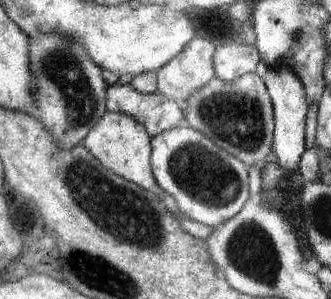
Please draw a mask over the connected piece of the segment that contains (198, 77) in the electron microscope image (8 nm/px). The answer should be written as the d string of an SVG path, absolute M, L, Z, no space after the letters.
M195 36L185 50L156 72L158 93L183 105L217 76L214 72L216 50L210 38Z

